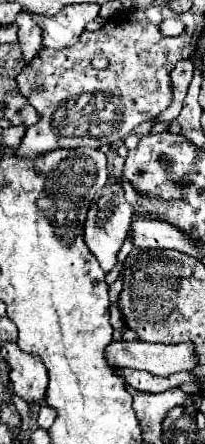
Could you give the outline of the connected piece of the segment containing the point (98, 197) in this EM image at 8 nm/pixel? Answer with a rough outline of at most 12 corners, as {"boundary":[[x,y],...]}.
{"boundary":[[117,182],[93,198],[85,244],[109,272],[133,208]]}

